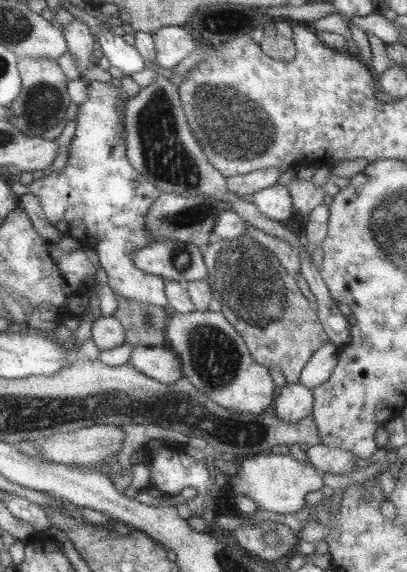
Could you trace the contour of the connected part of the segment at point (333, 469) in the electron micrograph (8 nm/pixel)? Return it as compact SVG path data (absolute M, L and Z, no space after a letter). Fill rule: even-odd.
M322 444L308 446L304 452L308 466L312 466L319 476L323 473L346 474L350 472L357 458L348 450Z

